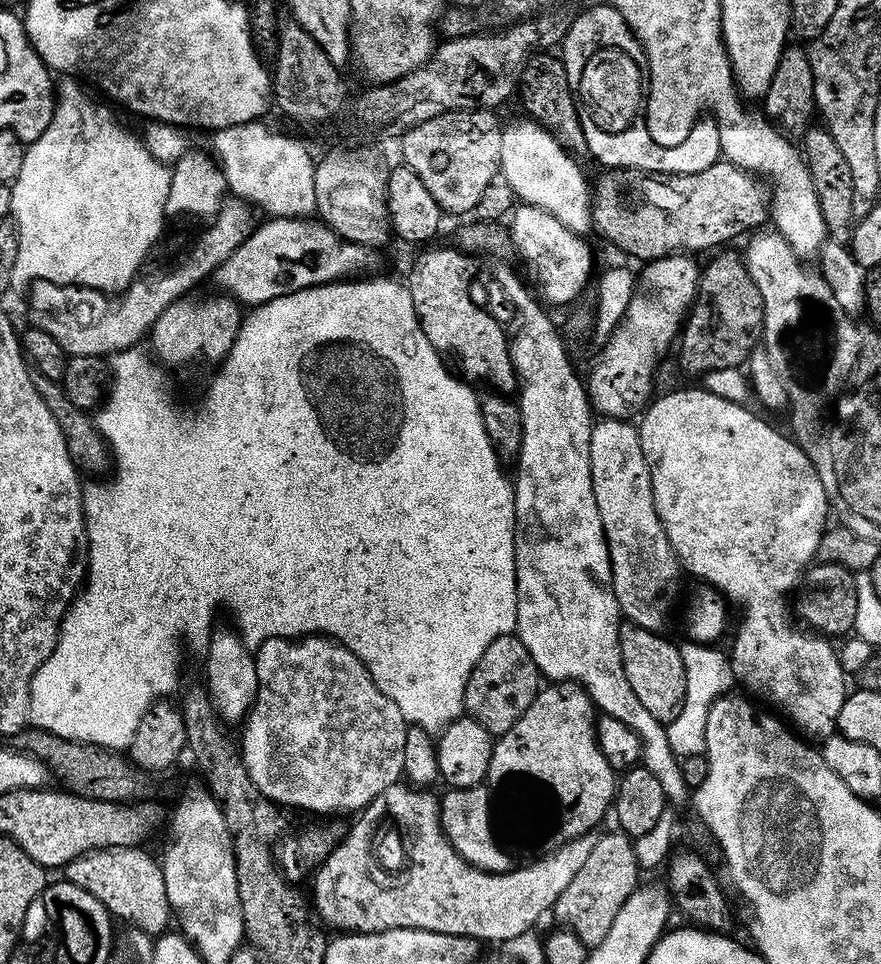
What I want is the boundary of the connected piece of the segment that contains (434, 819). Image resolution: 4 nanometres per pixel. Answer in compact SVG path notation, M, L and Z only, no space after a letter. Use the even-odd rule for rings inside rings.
M397 782L394 784L391 784L390 786L386 786L386 790L382 794L378 794L375 796L374 799L372 799L368 805L366 805L365 808L362 809L362 811L355 817L356 820L352 824L352 829L345 831L343 833L342 839L339 844L336 845L335 848L333 848L332 853L329 854L326 859L324 859L323 864L319 865L315 869L316 872L316 881L313 882L312 884L312 900L314 903L316 903L316 912L315 915L319 917L318 915L321 916L322 919L325 920L323 923L327 925L329 929L332 930L347 930L349 933L352 934L371 934L374 932L386 932L388 931L389 928L418 928L420 929L421 932L437 932L438 934L446 934L447 936L468 936L471 938L471 940L475 940L477 942L485 942L484 940L501 940L501 942L507 942L510 940L513 940L514 938L518 938L518 934L522 934L523 932L530 932L533 931L537 926L535 925L536 923L539 922L540 919L543 918L544 915L551 913L553 909L556 907L556 903L558 902L558 894L562 894L562 890L566 890L566 886L568 885L569 882L571 882L574 879L574 874L578 874L579 868L586 862L586 858L590 855L590 850L594 850L594 842L596 841L596 836L592 834L585 834L583 836L580 836L578 838L574 838L572 841L561 845L560 847L557 847L555 850L552 850L549 854L548 857L545 858L545 860L536 860L533 862L533 864L528 864L525 866L525 868L516 868L513 867L511 870L507 872L487 872L486 870L482 870L481 868L476 868L473 864L470 862L466 862L461 856L458 854L458 850L456 847L450 843L450 841L446 838L446 834L442 830L442 826L440 825L440 802L439 799L434 795L433 797L431 796L430 793L431 791L425 790L423 787L420 786L413 786L411 783L408 782ZM388 812L388 816L390 819L393 820L392 828L394 831L396 831L396 841L393 842L393 844L388 844L388 840L384 835L387 834L388 828L386 825L384 825L384 815L386 815ZM387 856L400 856L400 868L396 868L393 870L393 872L388 872L388 860Z

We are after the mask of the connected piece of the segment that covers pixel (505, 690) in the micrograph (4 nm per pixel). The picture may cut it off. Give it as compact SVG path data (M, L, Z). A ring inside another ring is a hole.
M515 634L499 636L490 642L490 646L486 646L486 654L478 658L466 682L464 711L493 738L498 738L510 730L510 726L514 726L514 722L518 722L526 710L530 710L530 702L534 702L541 687L542 677L534 658L530 658L530 650L526 650L526 646Z

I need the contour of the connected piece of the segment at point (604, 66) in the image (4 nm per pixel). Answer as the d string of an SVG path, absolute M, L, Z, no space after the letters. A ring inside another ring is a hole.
M600 48L586 62L582 70L578 94L589 105L598 108L598 123L607 132L626 130L637 119L642 108L642 68L636 65L637 57L617 48Z

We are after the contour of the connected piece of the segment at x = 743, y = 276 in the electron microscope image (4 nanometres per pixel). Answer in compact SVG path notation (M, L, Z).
M720 250L708 265L704 264L700 281L696 287L696 296L688 315L682 325L680 344L680 364L688 372L713 372L723 368L740 368L751 357L752 351L761 343L764 331L764 303L758 286L750 278L748 265L744 263L741 253Z

